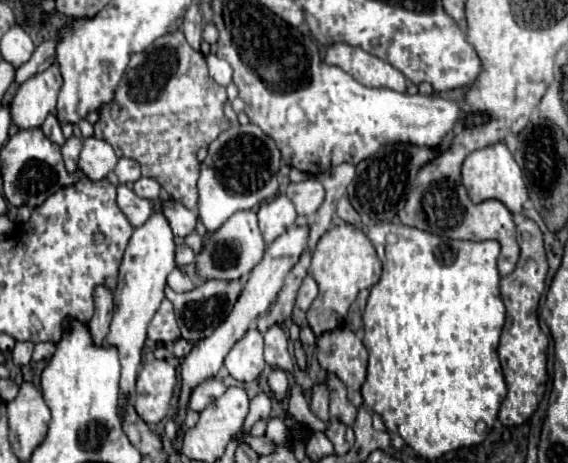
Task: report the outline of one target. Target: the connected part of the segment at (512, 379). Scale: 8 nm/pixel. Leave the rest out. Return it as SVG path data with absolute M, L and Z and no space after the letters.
M517 216L517 232L519 232L521 258L517 262L517 268L509 276L501 278L501 296L507 306L507 320L505 320L501 342L499 342L499 360L503 366L509 394L501 404L499 420L505 426L517 426L529 420L535 404L541 402L547 388L545 350L549 346L549 340L541 332L537 322L537 306L539 306L541 292L545 288L547 270L549 270L545 246L543 246L543 234L533 220L527 220L523 216Z

